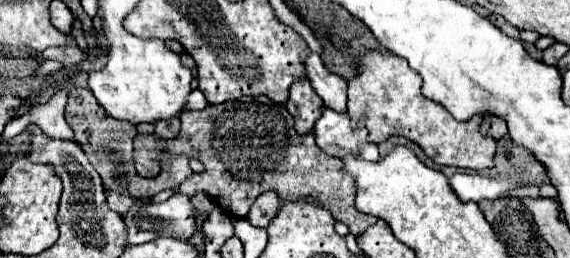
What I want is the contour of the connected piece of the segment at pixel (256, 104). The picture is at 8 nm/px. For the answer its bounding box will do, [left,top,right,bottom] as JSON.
[133,95,377,237]

